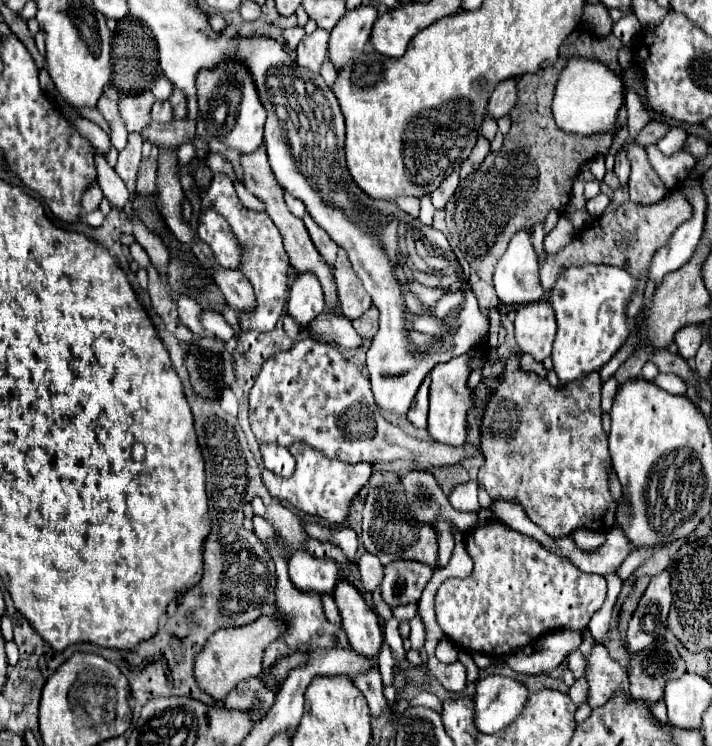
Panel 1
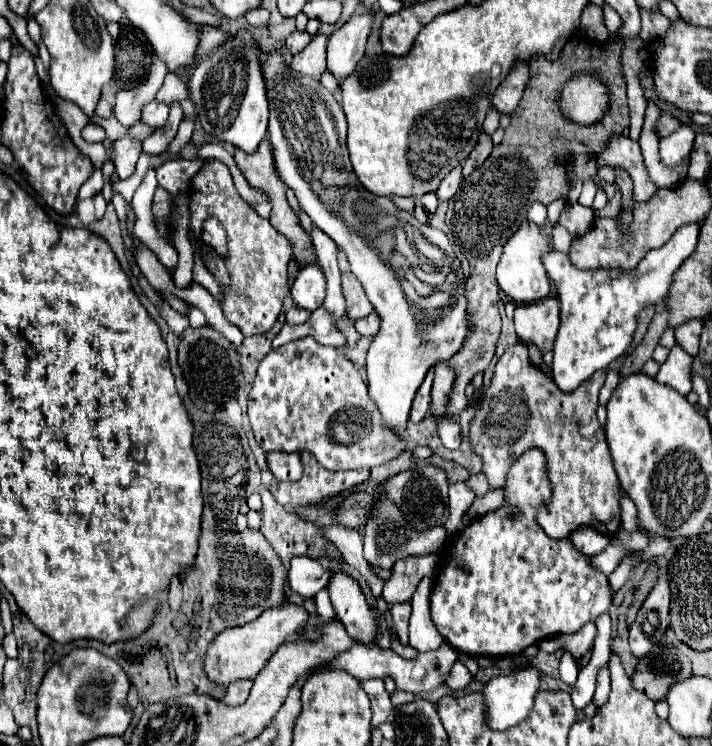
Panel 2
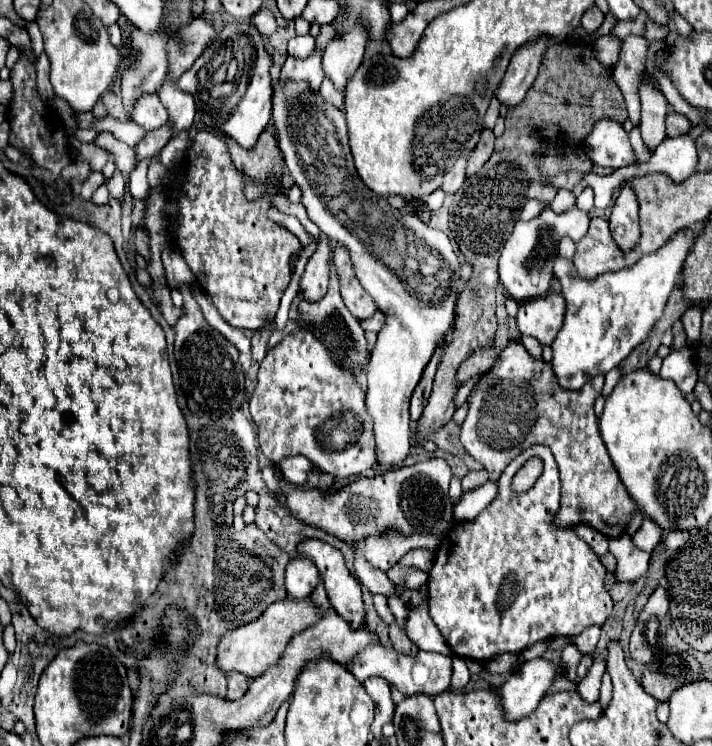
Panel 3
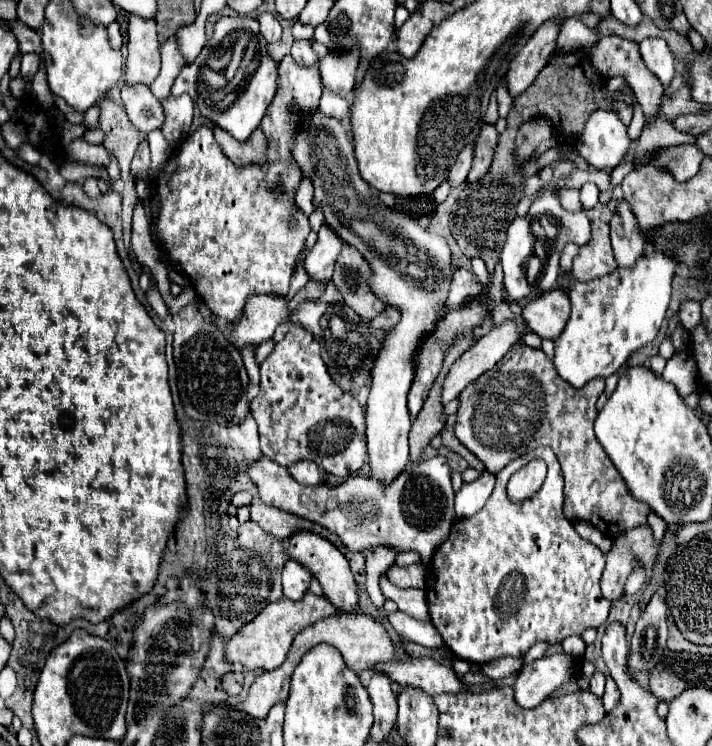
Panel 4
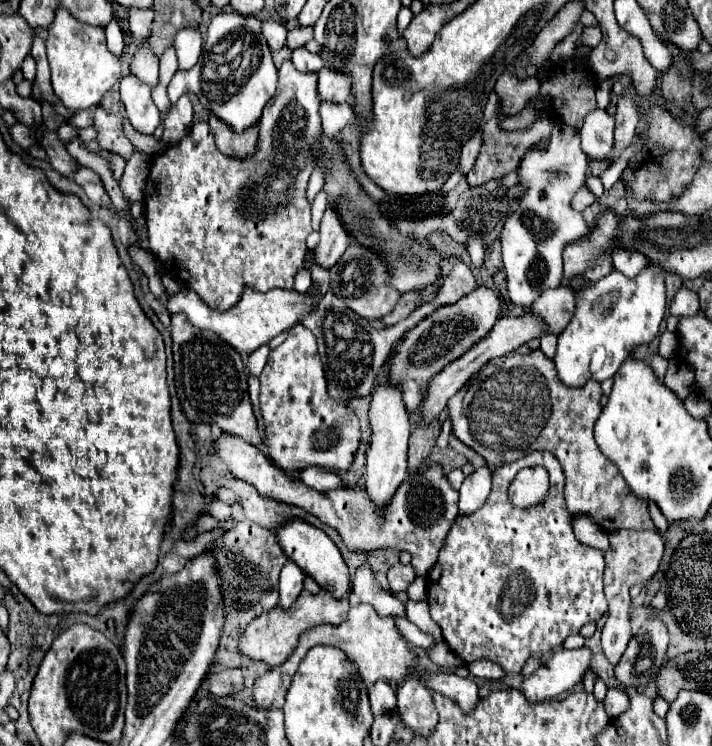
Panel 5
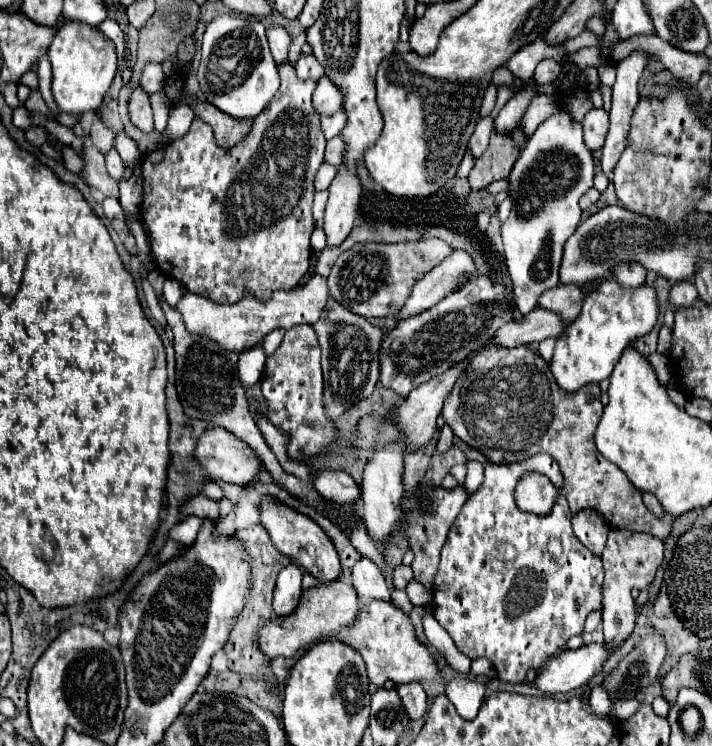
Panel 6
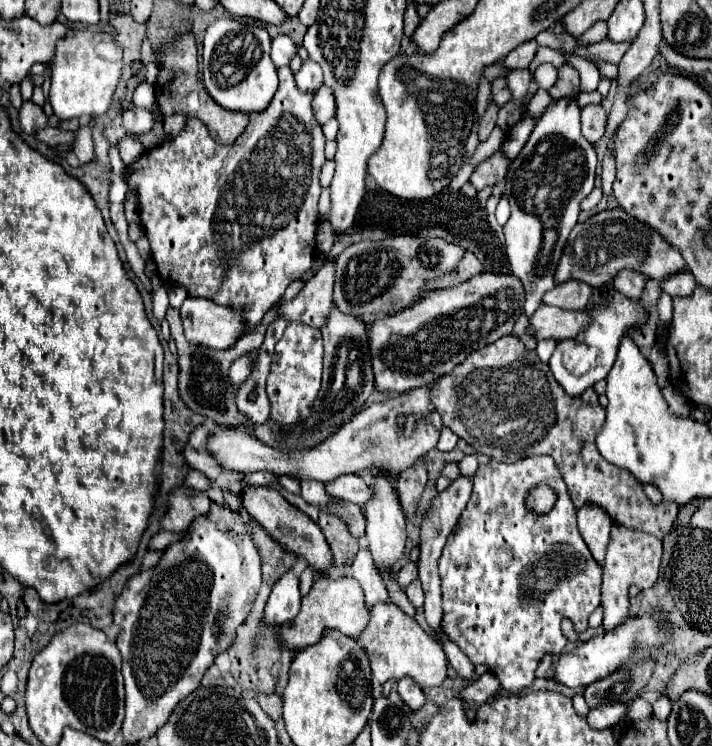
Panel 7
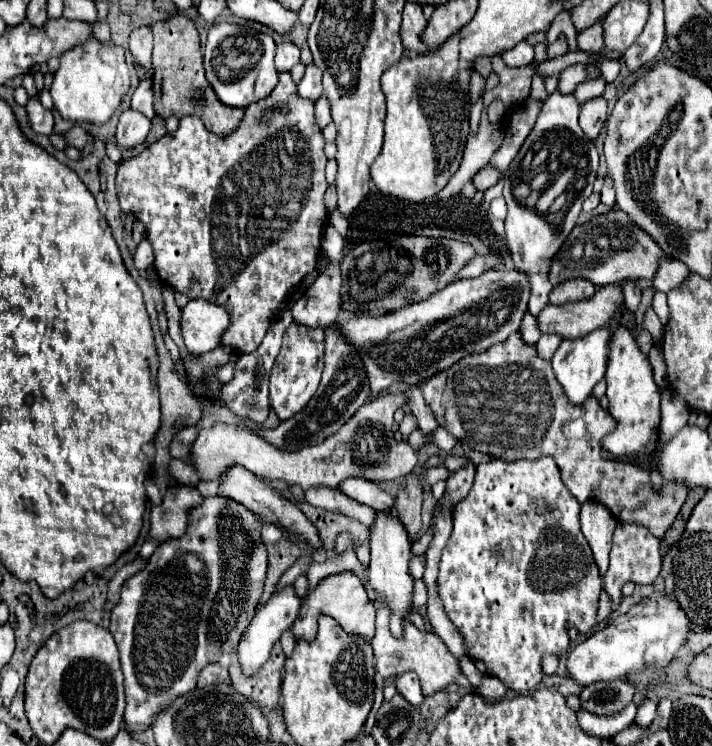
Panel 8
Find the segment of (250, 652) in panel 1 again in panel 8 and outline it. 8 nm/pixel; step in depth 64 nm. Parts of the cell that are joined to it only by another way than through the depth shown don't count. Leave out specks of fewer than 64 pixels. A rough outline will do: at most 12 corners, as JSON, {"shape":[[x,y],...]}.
{"shape":[[354,572],[324,578],[304,600],[296,638],[316,636],[318,614],[372,638],[376,604]]}

